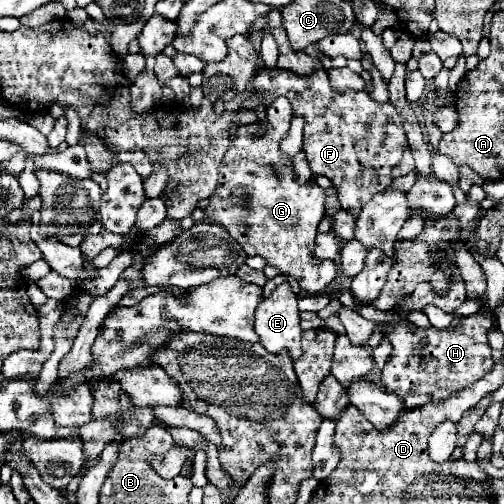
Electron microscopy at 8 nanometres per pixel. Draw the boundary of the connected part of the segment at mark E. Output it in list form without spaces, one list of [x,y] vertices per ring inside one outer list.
[[[282,283],[270,297],[260,301],[254,329],[268,353],[280,353],[286,349],[292,359],[298,359],[302,355],[302,329],[298,323],[298,295],[290,289],[288,283]]]

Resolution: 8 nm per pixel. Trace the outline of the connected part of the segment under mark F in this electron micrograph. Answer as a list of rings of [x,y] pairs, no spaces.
[[[266,67],[258,69],[256,79],[254,79],[254,95],[250,95],[242,103],[242,109],[256,109],[258,105],[270,107],[272,101],[276,101],[278,97],[286,97],[290,101],[292,115],[304,117],[304,145],[302,147],[304,147],[306,161],[308,161],[312,173],[328,177],[338,191],[338,201],[340,201],[342,209],[346,209],[352,217],[358,217],[360,209],[372,199],[372,195],[390,187],[390,183],[392,183],[390,171],[400,161],[404,149],[408,147],[406,133],[404,133],[398,111],[390,103],[372,101],[366,91],[334,89],[330,85],[328,73],[322,67],[314,69],[310,75],[296,75],[296,73],[266,69]]]

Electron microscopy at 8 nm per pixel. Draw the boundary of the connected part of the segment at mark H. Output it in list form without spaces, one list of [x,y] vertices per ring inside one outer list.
[[[494,313],[462,317],[456,329],[444,331],[436,327],[410,331],[410,321],[392,323],[384,335],[384,339],[388,339],[394,347],[380,377],[384,389],[400,395],[404,405],[408,405],[408,409],[414,409],[434,399],[436,401],[448,399],[454,391],[470,387],[494,367],[492,349],[486,339],[488,331],[494,327],[496,327]]]

